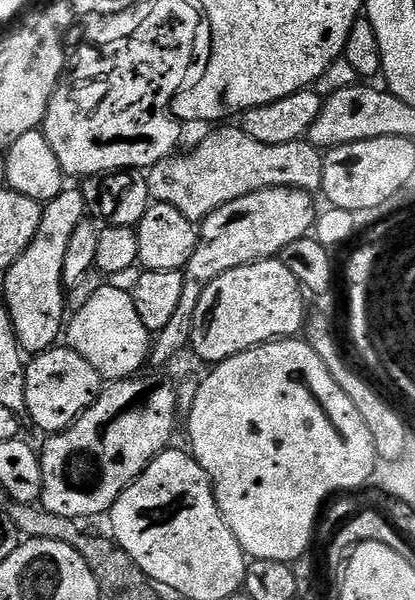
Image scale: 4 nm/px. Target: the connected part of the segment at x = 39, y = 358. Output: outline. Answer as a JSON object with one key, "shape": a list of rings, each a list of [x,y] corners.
{"shape":[[[54,346],[36,353],[26,363],[25,372],[28,419],[45,434],[64,432],[71,427],[96,402],[103,387],[103,378],[95,366],[68,346]]]}

